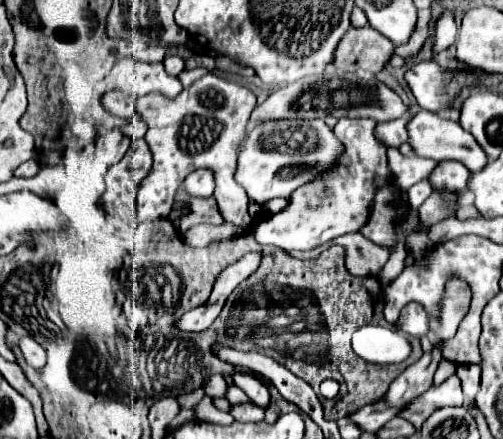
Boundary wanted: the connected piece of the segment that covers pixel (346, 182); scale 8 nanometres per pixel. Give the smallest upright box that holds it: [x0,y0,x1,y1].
[253,118,389,252]

